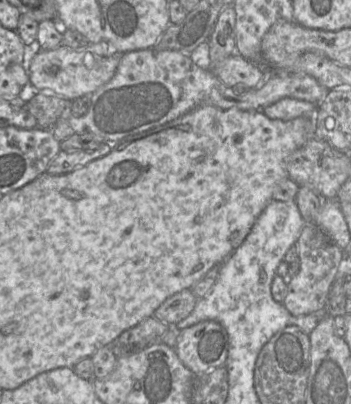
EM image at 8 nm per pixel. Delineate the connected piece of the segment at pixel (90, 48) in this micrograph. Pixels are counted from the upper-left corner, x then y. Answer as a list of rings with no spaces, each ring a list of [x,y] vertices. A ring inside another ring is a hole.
[[[107,42],[89,44],[85,48],[60,45],[55,49],[41,49],[32,59],[28,74],[31,85],[38,92],[49,92],[72,101],[91,95],[114,76],[124,53],[116,51]]]

